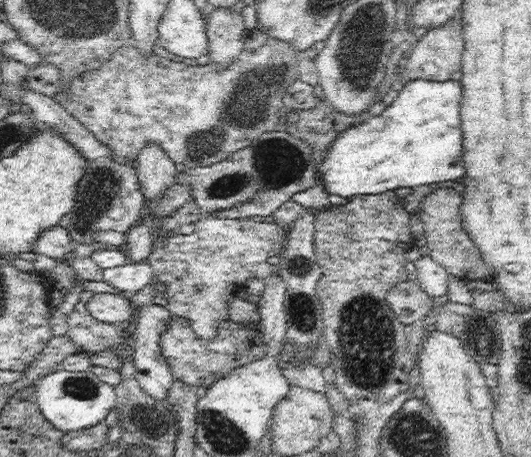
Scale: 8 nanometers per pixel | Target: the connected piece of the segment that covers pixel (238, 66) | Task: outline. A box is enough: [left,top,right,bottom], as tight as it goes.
[52,38,301,169]

